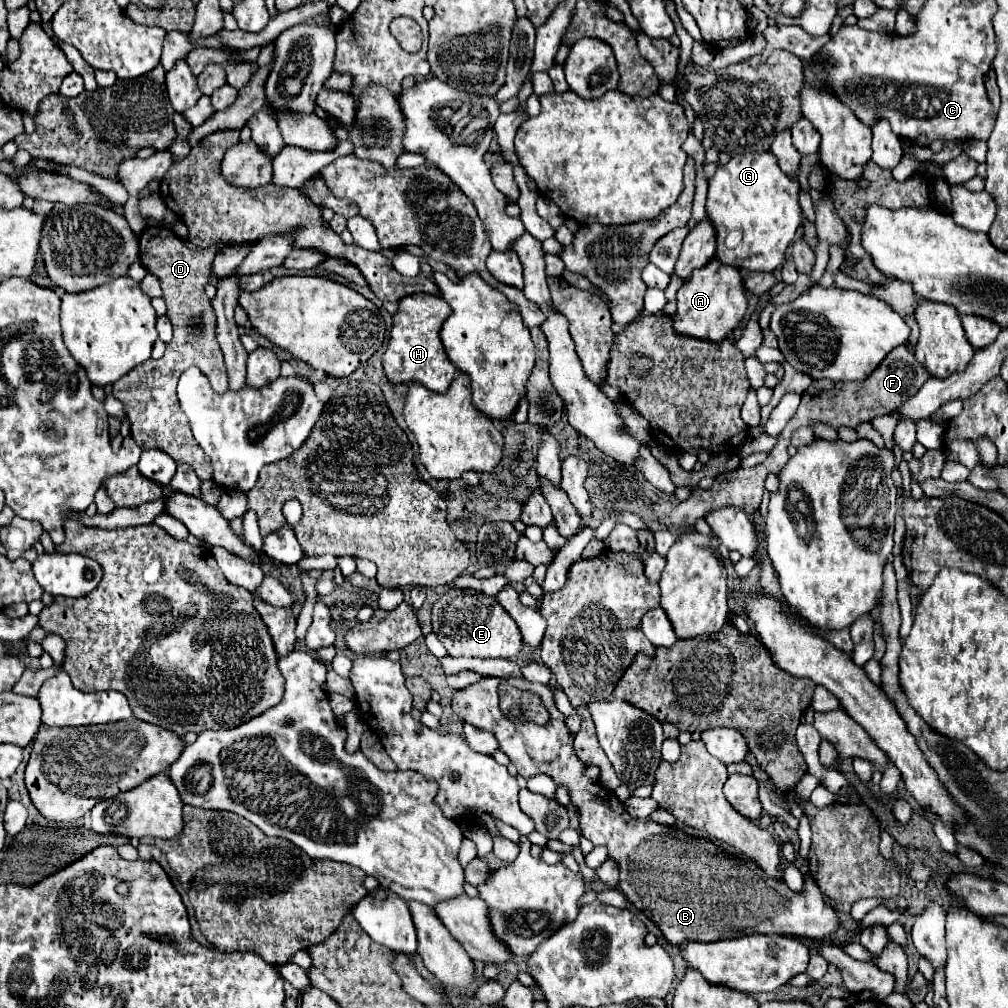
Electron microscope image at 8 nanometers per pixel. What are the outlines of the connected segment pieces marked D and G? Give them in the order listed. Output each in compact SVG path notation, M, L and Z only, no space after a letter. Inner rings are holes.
M146 226L142 230L140 262L162 282L162 298L168 306L166 316L174 326L174 338L170 340L170 344L166 344L166 352L160 360L150 358L142 362L140 366L132 368L132 372L116 380L112 388L112 394L124 404L124 412L132 424L132 438L136 440L136 444L140 448L166 450L178 464L190 464L200 480L212 478L212 466L210 458L204 454L200 446L196 446L196 440L192 438L188 418L184 416L176 398L176 384L180 374L188 366L198 366L206 374L216 393L223 394L229 388L224 356L214 336L216 316L210 306L210 298L204 292L204 284L210 282L212 262L218 250L218 242L204 250L196 250L188 246L182 238L178 238L172 230L162 226Z
M748 152L736 154L726 166L718 166L714 178L708 184L706 214L716 226L718 248L716 256L724 264L736 264L744 270L772 272L782 260L790 242L802 224L802 208L798 202L800 184L796 178L784 174L772 152ZM730 230L742 230L742 242L728 250L724 238Z

